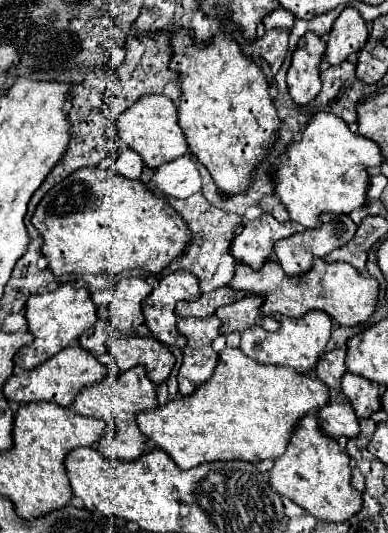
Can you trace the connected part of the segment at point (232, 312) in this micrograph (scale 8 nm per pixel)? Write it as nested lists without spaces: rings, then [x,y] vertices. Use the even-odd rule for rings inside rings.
[[[249,295],[243,297],[241,301],[237,301],[235,305],[225,305],[223,309],[217,309],[215,315],[221,319],[221,333],[229,335],[233,331],[245,331],[247,327],[253,325],[261,325],[263,321],[267,321],[261,313],[261,297],[259,295]]]

